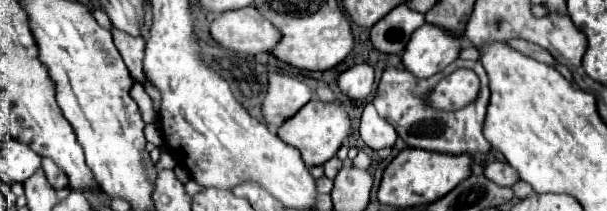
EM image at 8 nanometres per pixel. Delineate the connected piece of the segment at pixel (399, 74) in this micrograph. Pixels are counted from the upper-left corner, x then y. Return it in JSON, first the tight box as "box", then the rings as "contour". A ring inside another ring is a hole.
{"box":[373,59,493,155],"contour":[[[457,59],[449,67],[445,67],[441,73],[453,73],[459,67],[469,67],[473,69],[479,79],[481,79],[481,91],[475,103],[469,107],[456,112],[431,111],[427,105],[423,105],[423,93],[427,93],[431,87],[437,85],[441,75],[433,75],[429,79],[419,79],[407,69],[387,69],[379,81],[377,95],[373,99],[373,105],[377,113],[393,123],[401,139],[405,141],[407,147],[411,149],[423,149],[423,151],[433,151],[433,153],[447,153],[447,155],[485,155],[493,147],[487,143],[483,137],[483,123],[487,115],[487,105],[489,105],[489,77],[479,61],[465,61]],[[417,113],[417,115],[415,115]]]}

